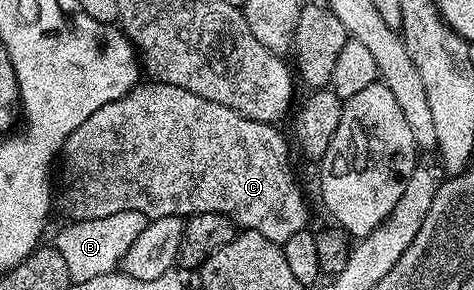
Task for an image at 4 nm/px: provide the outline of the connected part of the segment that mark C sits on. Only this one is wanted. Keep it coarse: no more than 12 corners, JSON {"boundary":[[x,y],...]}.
{"boundary":[[154,79],[67,136],[57,209],[308,228],[287,141]]}

